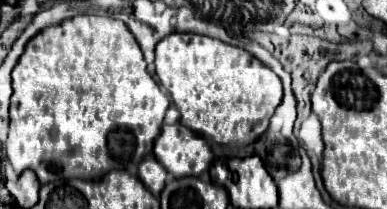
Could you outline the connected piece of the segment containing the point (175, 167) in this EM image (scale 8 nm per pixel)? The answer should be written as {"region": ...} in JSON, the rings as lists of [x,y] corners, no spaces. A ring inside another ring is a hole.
{"region":[[[180,123],[162,127],[154,143],[154,155],[174,177],[202,175],[214,161],[206,139]]]}

